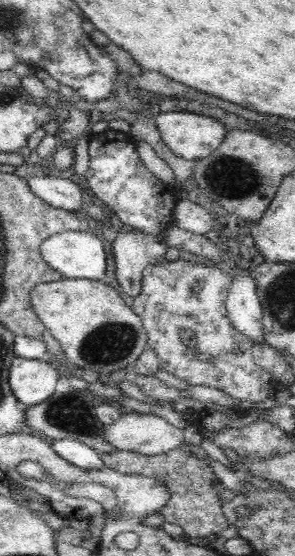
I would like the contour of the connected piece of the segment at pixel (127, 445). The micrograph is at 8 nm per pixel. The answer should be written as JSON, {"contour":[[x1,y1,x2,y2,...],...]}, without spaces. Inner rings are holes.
{"contour":[[132,412,125,414,104,428,103,438,114,448,115,452,127,455,154,457,175,450,183,442,183,429,171,425,165,418,159,416,145,416]]}

